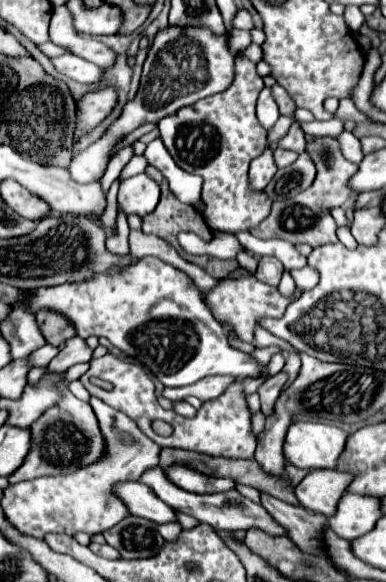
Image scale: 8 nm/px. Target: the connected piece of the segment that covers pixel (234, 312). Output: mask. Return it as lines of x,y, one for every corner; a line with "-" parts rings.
242,276
237,280
223,280
217,288
213,288
211,292
205,294
205,302
209,304
213,316
219,322
231,324
235,328
235,332
241,336
241,340
251,344
253,342
253,328
257,326
257,320
261,320
261,316
281,318
291,300
281,296
275,286
259,282
254,276

